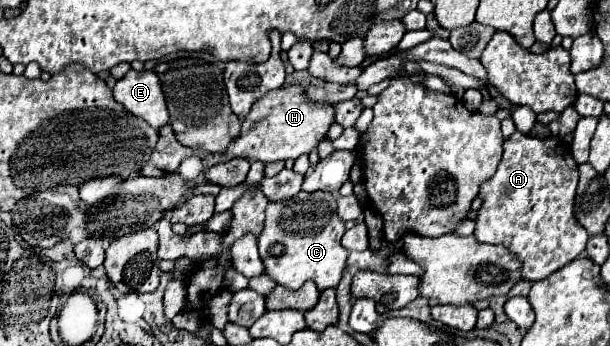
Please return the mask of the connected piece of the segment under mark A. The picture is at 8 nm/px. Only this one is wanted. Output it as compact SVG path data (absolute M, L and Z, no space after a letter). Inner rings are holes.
M515 131L511 139L503 141L503 159L497 173L481 185L483 207L477 215L477 229L475 220L466 219L453 234L468 236L475 230L481 243L505 245L521 259L523 279L541 281L577 259L587 245L589 235L573 215L577 181L577 163L563 139L535 139Z

